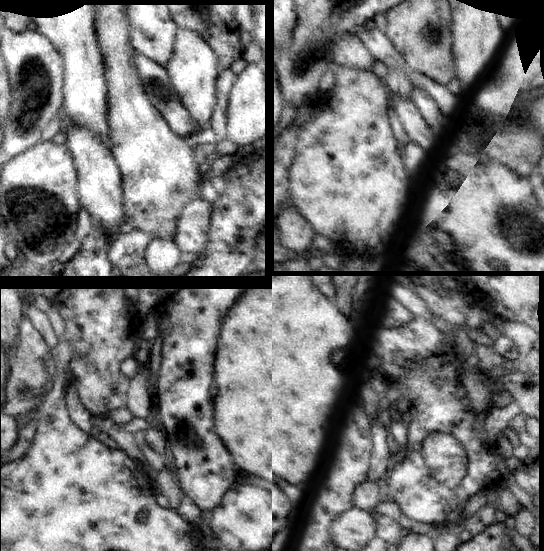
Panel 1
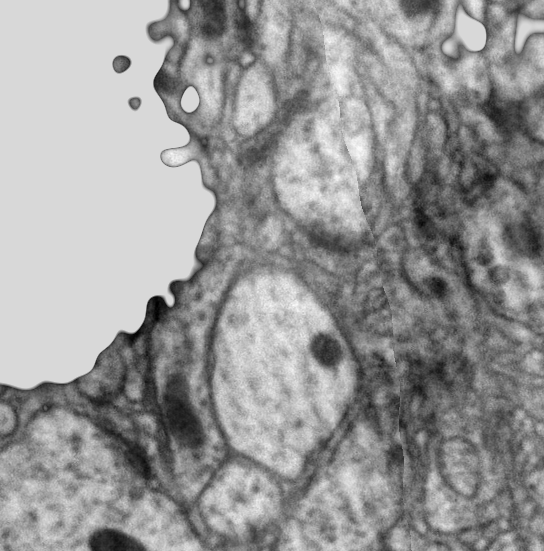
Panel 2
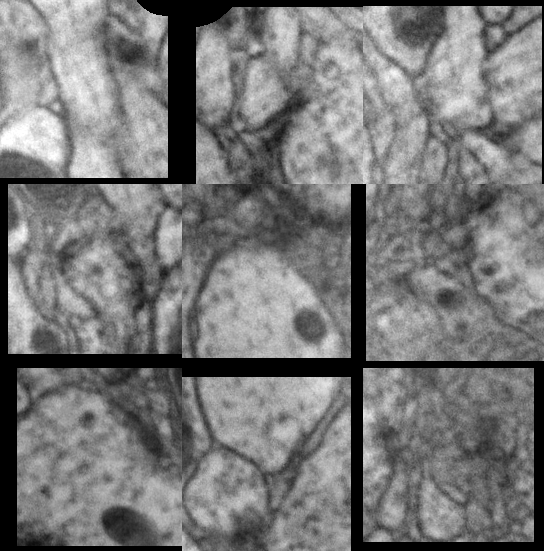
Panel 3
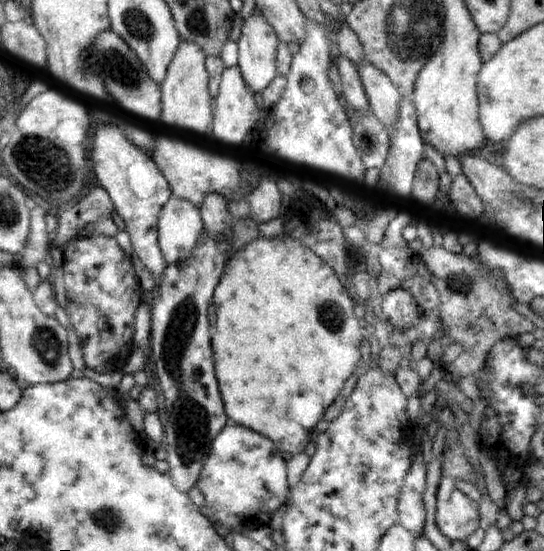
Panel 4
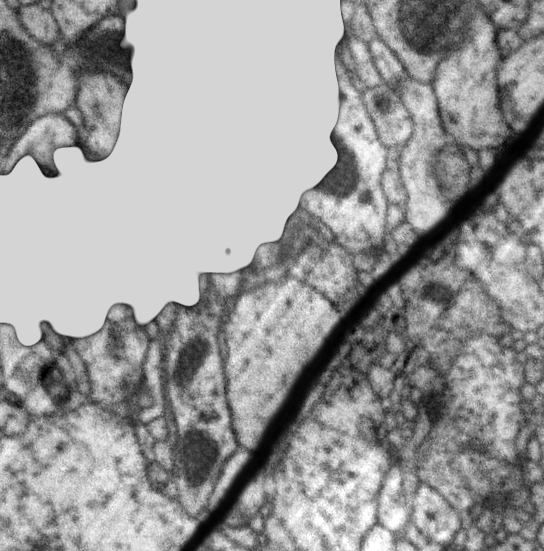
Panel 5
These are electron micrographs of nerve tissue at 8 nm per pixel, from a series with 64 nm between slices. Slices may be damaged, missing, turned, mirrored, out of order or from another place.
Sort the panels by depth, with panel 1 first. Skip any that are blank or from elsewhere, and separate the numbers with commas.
1, 2, 3, 4, 5

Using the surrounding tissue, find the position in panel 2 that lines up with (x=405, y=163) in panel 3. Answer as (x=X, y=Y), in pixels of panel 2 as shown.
(x=404, y=140)

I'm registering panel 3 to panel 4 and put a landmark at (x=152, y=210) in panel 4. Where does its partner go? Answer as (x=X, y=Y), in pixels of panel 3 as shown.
(x=150, y=220)

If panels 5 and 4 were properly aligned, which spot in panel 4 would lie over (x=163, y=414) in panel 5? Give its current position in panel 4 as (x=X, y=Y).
(x=151, y=387)

